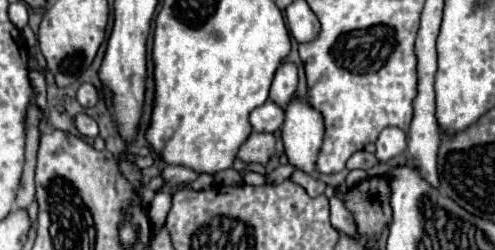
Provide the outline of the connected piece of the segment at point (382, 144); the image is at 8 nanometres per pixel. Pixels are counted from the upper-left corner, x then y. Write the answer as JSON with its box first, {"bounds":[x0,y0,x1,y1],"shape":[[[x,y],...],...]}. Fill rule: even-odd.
{"bounds":[375,126,407,162],"shape":[[[395,126],[393,128],[385,128],[385,130],[381,130],[375,146],[377,146],[377,152],[375,152],[377,160],[387,162],[393,156],[399,156],[399,154],[405,152],[405,148],[407,148],[405,132],[399,130],[399,128],[395,128]]]}

